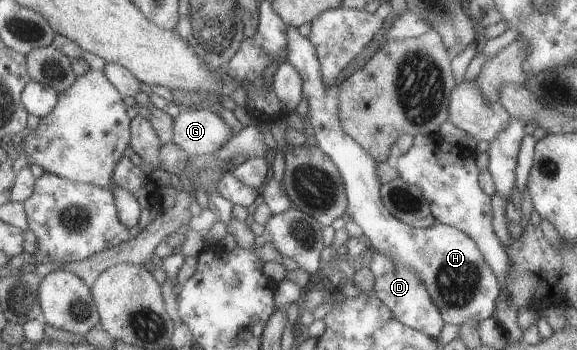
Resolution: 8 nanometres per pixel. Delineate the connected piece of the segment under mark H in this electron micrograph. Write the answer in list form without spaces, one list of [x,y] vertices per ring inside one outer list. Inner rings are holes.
[[[287,26],[287,55],[286,60],[293,65],[301,78],[302,97],[308,103],[308,118],[310,126],[314,131],[316,146],[337,166],[343,180],[344,190],[346,191],[346,212],[350,219],[353,220],[362,229],[365,238],[371,242],[371,247],[394,262],[401,262],[404,266],[409,266],[423,282],[427,293],[431,296],[432,302],[438,309],[439,317],[443,323],[452,323],[453,325],[465,324],[473,325],[482,319],[489,317],[493,313],[493,308],[497,297],[500,295],[498,290],[498,281],[493,275],[491,268],[484,262],[476,243],[462,231],[455,229],[455,226],[446,226],[437,220],[428,228],[416,228],[402,221],[399,221],[383,205],[380,198],[380,186],[377,175],[377,164],[371,155],[356,142],[345,134],[340,126],[338,118],[338,89],[340,83],[346,80],[352,73],[349,67],[347,70],[341,70],[332,84],[326,86],[322,82],[320,74],[320,63],[318,62],[313,44],[299,34],[297,28]]]

